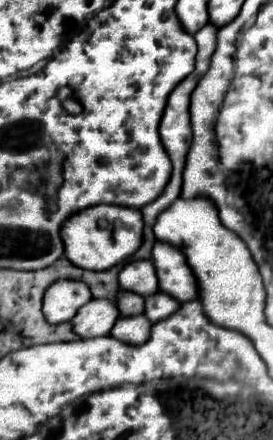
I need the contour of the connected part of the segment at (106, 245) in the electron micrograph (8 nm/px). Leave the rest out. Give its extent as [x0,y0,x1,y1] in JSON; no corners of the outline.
[63,205,143,271]

